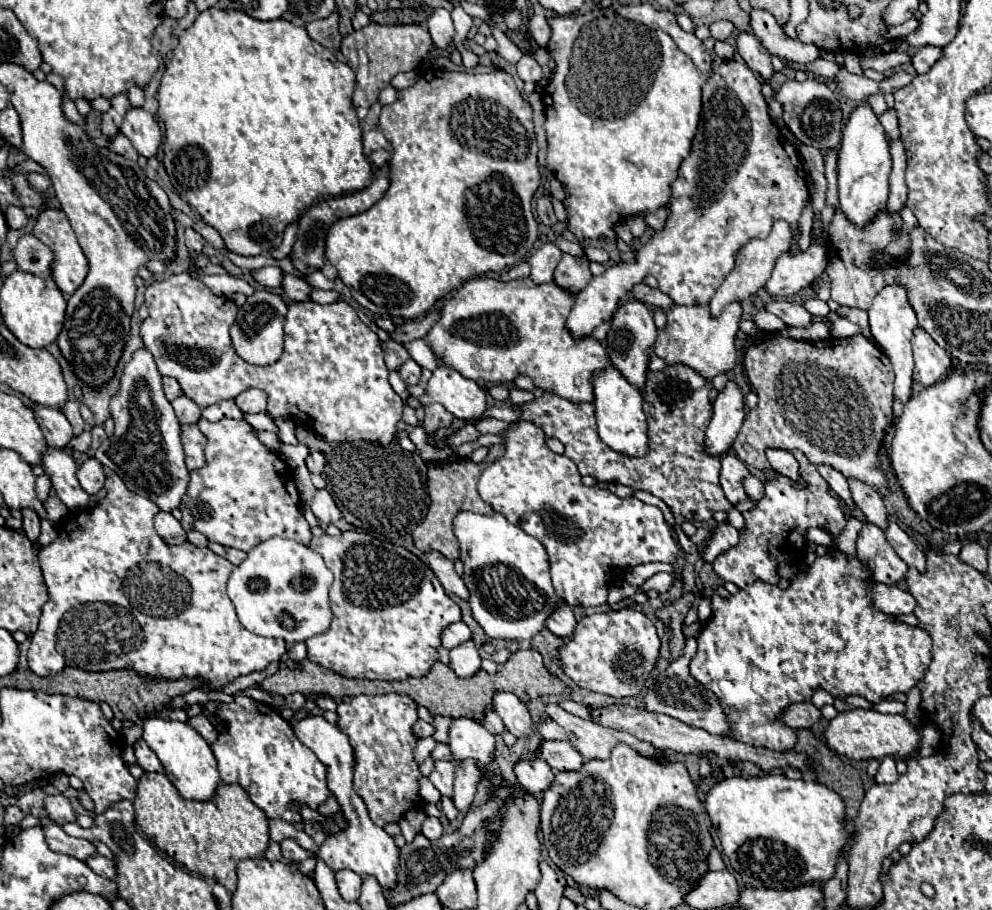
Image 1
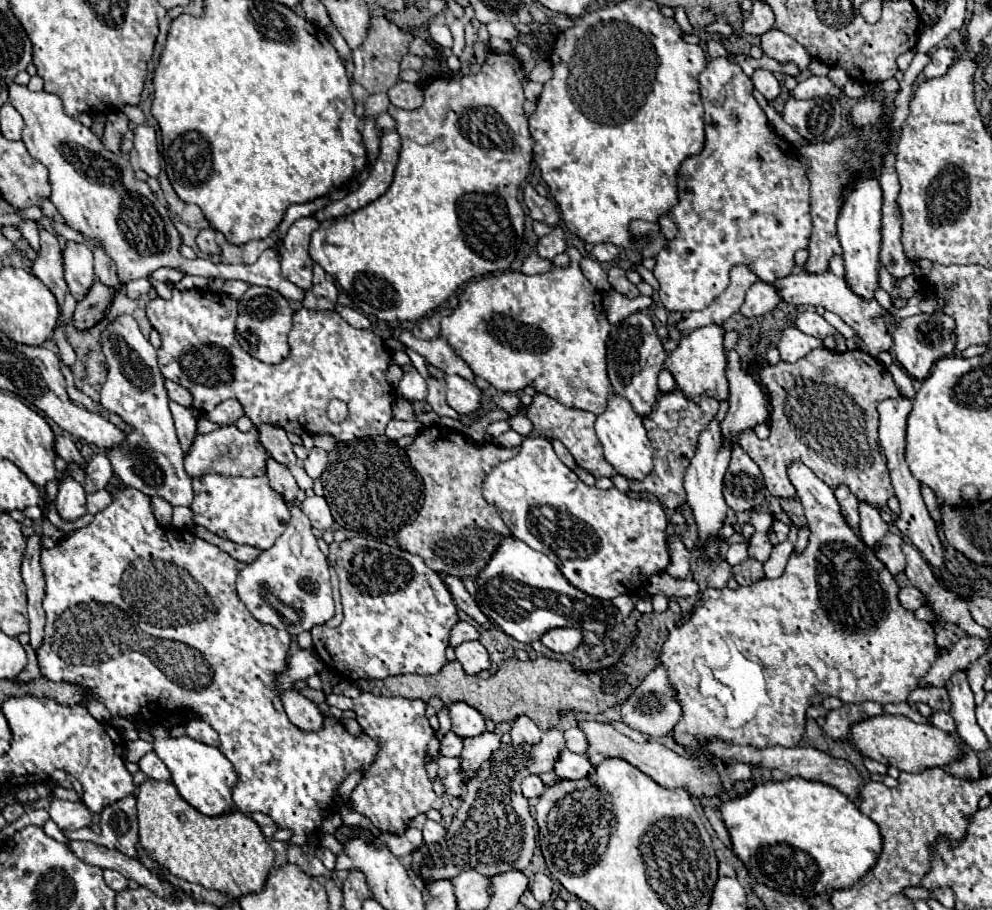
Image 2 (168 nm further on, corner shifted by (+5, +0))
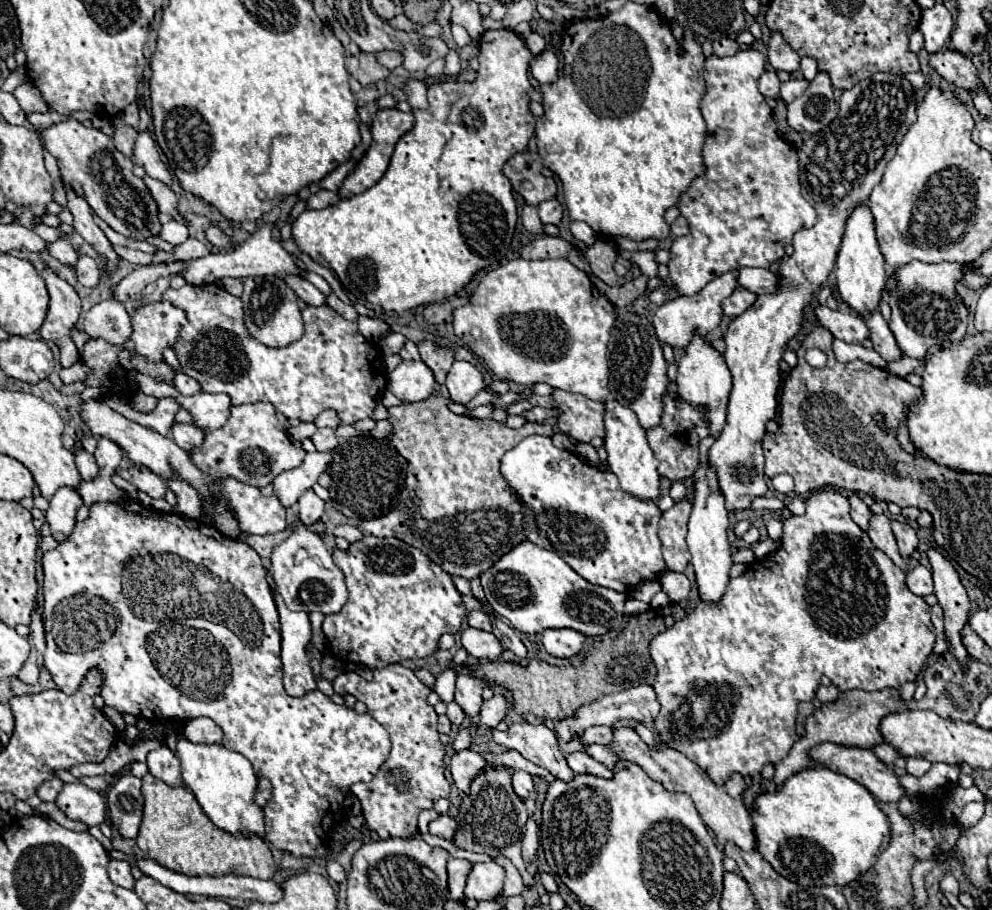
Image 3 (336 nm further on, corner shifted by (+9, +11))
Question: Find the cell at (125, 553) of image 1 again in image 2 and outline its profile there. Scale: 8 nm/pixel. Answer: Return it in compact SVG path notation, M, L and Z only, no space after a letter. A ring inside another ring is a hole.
M119 487L113 493L113 503L99 511L93 519L93 523L89 523L83 529L77 529L71 537L61 539L53 549L43 549L41 551L41 569L45 575L45 599L43 599L43 609L47 613L47 627L45 627L45 641L41 645L41 649L37 651L37 659L39 659L39 667L43 677L47 677L49 681L65 681L71 685L77 685L85 691L85 699L83 699L83 707L87 707L91 701L101 701L113 717L123 717L129 721L145 721L151 725L157 725L163 717L167 717L169 713L177 711L177 709L189 709L193 713L197 713L203 721L207 721L221 739L219 751L235 765L237 773L239 773L239 783L233 789L233 799L237 809L241 809L245 815L261 811L273 817L275 825L279 829L291 829L291 839L289 845L305 845L309 841L311 835L315 835L321 829L321 821L325 817L331 815L333 811L333 797L335 791L339 789L339 785L347 779L349 773L353 771L361 771L365 773L377 753L379 753L379 741L369 737L367 733L361 733L359 737L351 735L339 719L335 719L333 715L325 715L325 727L319 731L303 731L299 727L295 727L283 705L281 705L281 693L277 691L275 679L279 673L285 671L287 667L287 651L289 651L289 643L291 643L291 635L283 629L271 627L271 625L263 625L261 621L257 621L249 609L243 605L243 601L237 595L235 589L235 579L241 573L241 569L245 567L245 563L233 559L231 555L227 555L225 551L221 551L217 545L207 543L199 537L195 537L189 531L179 531L179 529L165 529L161 527L151 511L151 501L147 495L143 495L141 491L129 489L129 487Z

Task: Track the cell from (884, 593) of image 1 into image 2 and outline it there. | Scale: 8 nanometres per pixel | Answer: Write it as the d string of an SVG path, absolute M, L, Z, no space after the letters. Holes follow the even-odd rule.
M903 587L903 589L899 591L899 601L901 601L901 605L903 605L905 609L909 609L909 611L915 611L915 609L919 609L921 605L927 603L925 595L923 595L917 587Z

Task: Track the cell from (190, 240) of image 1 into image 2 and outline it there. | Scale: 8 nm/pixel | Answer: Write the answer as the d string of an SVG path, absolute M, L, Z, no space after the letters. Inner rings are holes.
M209 227L209 229L203 229L199 235L197 235L197 245L199 245L199 251L207 253L207 255L213 255L213 253L221 253L221 247L217 245L215 241L215 231Z

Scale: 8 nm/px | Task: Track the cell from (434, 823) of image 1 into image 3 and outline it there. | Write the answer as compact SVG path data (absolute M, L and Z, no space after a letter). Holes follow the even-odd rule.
M441 814L433 822L429 822L429 834L435 834L435 836L451 840L453 832L455 832L455 820L451 816Z

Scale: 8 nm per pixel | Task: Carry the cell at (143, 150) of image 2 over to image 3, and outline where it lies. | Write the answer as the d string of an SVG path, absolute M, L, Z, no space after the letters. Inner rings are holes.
M139 132L137 140L135 140L135 148L133 148L131 160L133 160L133 164L143 166L145 172L151 178L161 180L163 184L171 184L171 174L163 166L161 158L159 158L159 152L157 152L157 144L149 136L149 132Z

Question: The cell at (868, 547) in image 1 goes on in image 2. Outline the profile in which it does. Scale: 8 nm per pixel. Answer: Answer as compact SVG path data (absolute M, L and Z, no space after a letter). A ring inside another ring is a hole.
M887 533L883 543L879 543L879 547L875 549L877 557L885 563L885 567L893 573L893 575L899 575L903 573L905 569L905 555L901 551L901 545L903 545L903 539L895 533Z

